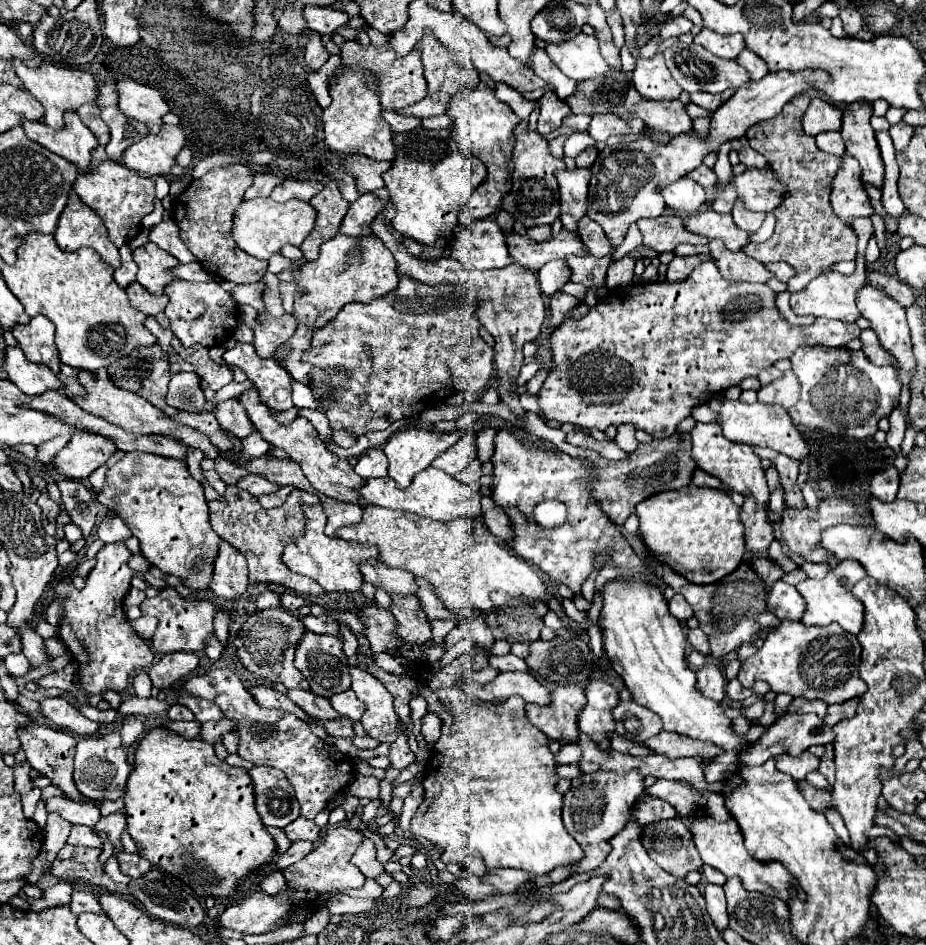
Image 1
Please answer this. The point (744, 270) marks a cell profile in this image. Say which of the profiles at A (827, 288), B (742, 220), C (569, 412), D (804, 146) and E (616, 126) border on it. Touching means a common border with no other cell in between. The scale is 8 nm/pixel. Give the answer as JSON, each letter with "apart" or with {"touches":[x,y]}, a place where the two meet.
{"A":"apart","B":"apart","C":{"touches":[733,279]},"D":{"touches":[751,256]},"E":"apart"}

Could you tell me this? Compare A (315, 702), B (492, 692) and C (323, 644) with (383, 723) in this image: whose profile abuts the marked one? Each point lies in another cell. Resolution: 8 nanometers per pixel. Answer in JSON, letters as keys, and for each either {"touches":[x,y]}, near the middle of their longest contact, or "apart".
{"A":"apart","B":"apart","C":{"touches":[350,677]}}

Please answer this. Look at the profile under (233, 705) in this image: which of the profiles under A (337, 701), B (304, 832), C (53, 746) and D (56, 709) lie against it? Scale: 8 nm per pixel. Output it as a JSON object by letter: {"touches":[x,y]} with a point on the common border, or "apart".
{"A":"apart","B":{"touches":[306,817]},"C":"apart","D":"apart"}

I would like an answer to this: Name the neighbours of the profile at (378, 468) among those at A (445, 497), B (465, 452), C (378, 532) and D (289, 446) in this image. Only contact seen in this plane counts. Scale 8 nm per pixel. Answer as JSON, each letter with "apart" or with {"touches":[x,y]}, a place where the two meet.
{"A":{"touches":[375,477]},"B":"apart","C":"apart","D":{"touches":[356,473]}}

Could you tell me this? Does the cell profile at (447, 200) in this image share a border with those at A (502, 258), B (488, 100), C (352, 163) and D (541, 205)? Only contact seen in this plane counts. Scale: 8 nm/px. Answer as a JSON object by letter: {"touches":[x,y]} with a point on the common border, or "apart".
{"A":{"touches":[454,233]},"B":{"touches":[468,156]},"C":{"touches":[383,178]},"D":"apart"}

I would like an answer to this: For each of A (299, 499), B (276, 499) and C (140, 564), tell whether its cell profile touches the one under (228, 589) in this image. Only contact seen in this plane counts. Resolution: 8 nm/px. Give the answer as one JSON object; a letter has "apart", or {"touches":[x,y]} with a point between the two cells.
{"A":{"touches":[240,552]},"B":"apart","C":"apart"}

